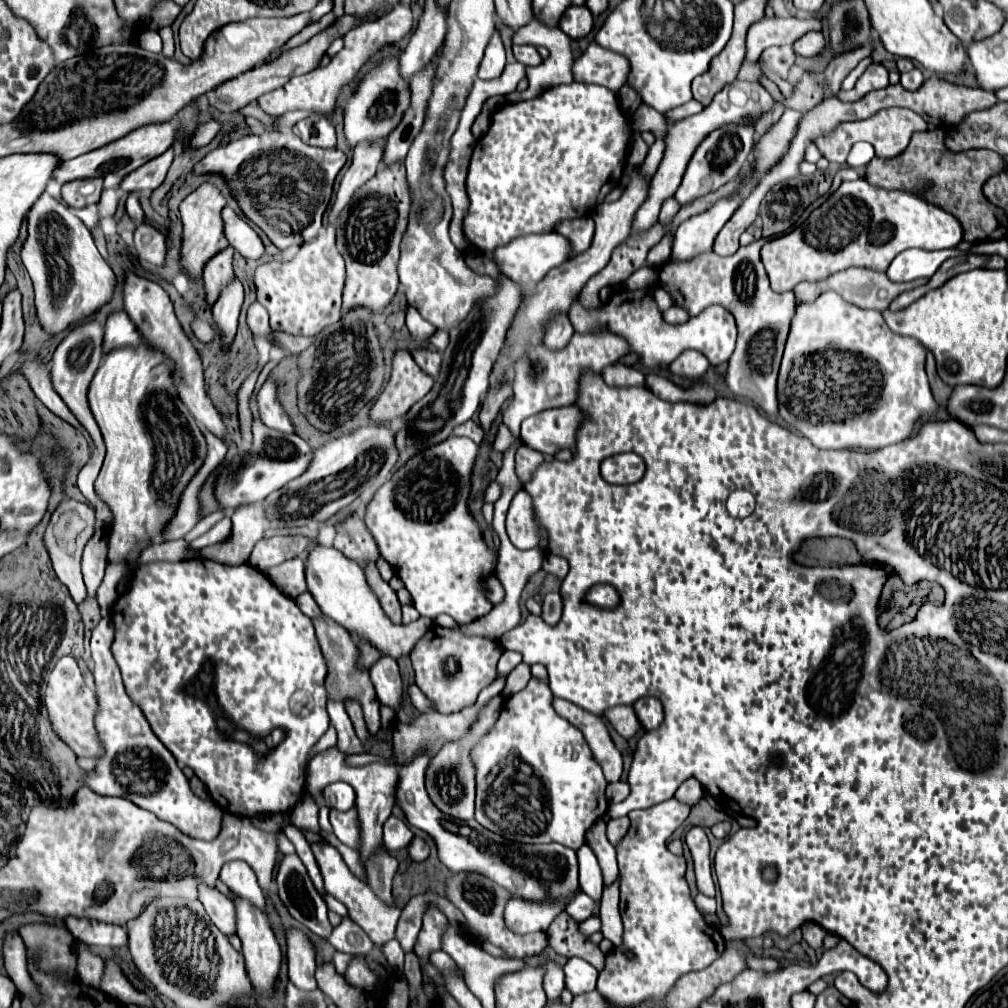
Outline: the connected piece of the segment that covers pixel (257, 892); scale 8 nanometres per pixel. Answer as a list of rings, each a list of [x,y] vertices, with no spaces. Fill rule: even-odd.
[[[233,860],[223,864],[221,876],[219,876],[237,896],[247,898],[255,908],[259,908],[263,914],[267,914],[267,904],[265,896],[257,884],[255,872],[243,862],[243,860]]]

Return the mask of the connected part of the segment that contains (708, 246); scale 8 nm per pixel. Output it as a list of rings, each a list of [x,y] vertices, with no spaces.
[[[745,196],[723,198],[723,200],[715,202],[715,206],[709,208],[707,212],[703,212],[701,216],[693,216],[693,218],[685,220],[683,224],[679,224],[679,228],[673,236],[671,260],[685,262],[699,254],[711,252],[719,230],[725,226],[725,222],[739,208],[743,198]]]

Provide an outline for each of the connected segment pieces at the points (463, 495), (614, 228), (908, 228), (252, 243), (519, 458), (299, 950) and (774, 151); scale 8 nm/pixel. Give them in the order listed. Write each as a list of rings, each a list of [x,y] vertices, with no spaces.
[[[449,436],[447,440],[443,440],[443,442],[439,442],[439,444],[433,444],[433,446],[429,446],[427,450],[417,452],[417,456],[409,458],[407,464],[401,466],[397,472],[393,472],[393,476],[375,492],[375,496],[373,496],[373,498],[367,502],[367,506],[365,506],[365,516],[363,516],[363,520],[365,520],[367,528],[371,530],[375,542],[379,544],[381,556],[393,566],[393,570],[397,572],[397,576],[403,580],[403,584],[405,584],[405,588],[409,590],[409,594],[411,594],[411,598],[413,598],[413,604],[415,604],[415,608],[419,610],[419,614],[421,614],[421,616],[427,616],[427,618],[431,618],[431,620],[433,620],[437,614],[443,614],[443,612],[445,612],[445,614],[449,614],[455,622],[459,622],[459,624],[469,624],[469,622],[473,622],[473,620],[485,616],[485,614],[490,612],[493,608],[493,605],[489,602],[489,598],[487,598],[487,588],[483,586],[483,582],[495,574],[497,552],[487,546],[487,542],[485,542],[483,536],[481,536],[481,528],[479,528],[477,520],[473,518],[473,514],[471,514],[471,510],[469,510],[471,476],[465,476],[465,470],[473,470],[475,460],[477,460],[477,454],[479,454],[479,445],[475,444],[473,440],[466,437]]]
[[[629,168],[629,170],[631,170],[633,180],[627,186],[627,190],[623,192],[623,196],[617,202],[601,204],[601,208],[597,208],[597,212],[593,214],[595,236],[593,236],[593,242],[591,242],[589,250],[577,254],[573,260],[569,260],[569,264],[561,264],[561,268],[555,268],[553,272],[549,272],[549,276],[545,276],[545,280],[541,280],[531,292],[523,292],[521,304],[517,308],[517,314],[515,314],[513,324],[509,328],[509,334],[505,338],[505,346],[503,346],[499,358],[493,364],[493,372],[491,372],[491,386],[493,388],[501,388],[505,384],[511,384],[511,370],[515,370],[515,364],[527,354],[527,350],[531,346],[543,344],[547,324],[555,316],[567,314],[571,310],[575,298],[585,288],[587,280],[591,276],[595,276],[597,272],[601,272],[605,268],[605,264],[609,264],[613,250],[631,236],[629,224],[633,220],[633,212],[637,210],[637,204],[641,204],[641,200],[645,200],[647,184],[641,180],[641,176],[637,174],[635,168]]]
[[[859,178],[855,182],[843,182],[837,192],[833,192],[811,216],[793,232],[779,236],[777,240],[769,240],[761,248],[761,260],[771,280],[771,288],[777,292],[793,290],[803,280],[819,280],[833,272],[845,270],[849,266],[865,266],[873,270],[885,272],[891,260],[907,248],[921,250],[945,250],[957,248],[963,242],[963,228],[959,220],[945,212],[941,206],[921,198],[909,190],[885,190],[867,182],[867,178]]]
[[[225,208],[223,210],[223,226],[225,226],[225,236],[229,240],[229,244],[245,258],[261,258],[265,252],[265,246],[261,242],[261,238],[257,236],[257,232],[233,210],[233,208]]]
[[[521,446],[515,454],[515,470],[521,484],[527,484],[533,478],[533,472],[545,462],[545,456],[533,448]]]
[[[287,930],[287,966],[289,966],[289,980],[301,990],[315,990],[315,948],[309,938],[301,930]]]
[[[787,108],[783,112],[781,120],[759,140],[759,144],[755,148],[757,176],[763,174],[765,170],[769,170],[777,162],[777,158],[787,150],[791,138],[795,136],[799,120],[801,120],[801,112]]]

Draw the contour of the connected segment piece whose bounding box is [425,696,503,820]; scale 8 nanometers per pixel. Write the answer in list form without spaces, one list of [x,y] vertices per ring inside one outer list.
[[[495,696],[491,698],[477,714],[477,720],[469,728],[469,732],[453,742],[445,742],[441,750],[431,758],[427,772],[425,772],[425,786],[429,792],[429,798],[441,812],[449,816],[457,816],[461,820],[471,820],[475,816],[475,766],[471,760],[471,748],[493,728],[493,724],[499,718],[499,712],[503,708],[503,698]]]

